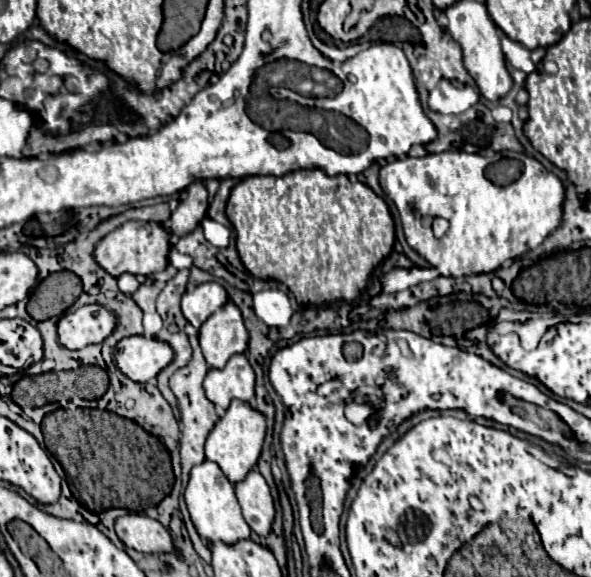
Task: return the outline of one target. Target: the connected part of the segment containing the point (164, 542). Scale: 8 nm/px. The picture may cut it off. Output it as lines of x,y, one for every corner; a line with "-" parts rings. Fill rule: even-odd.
126,513
114,523
116,535
126,547
142,553
166,553
174,551
170,533
160,525
160,521
150,519
142,513

